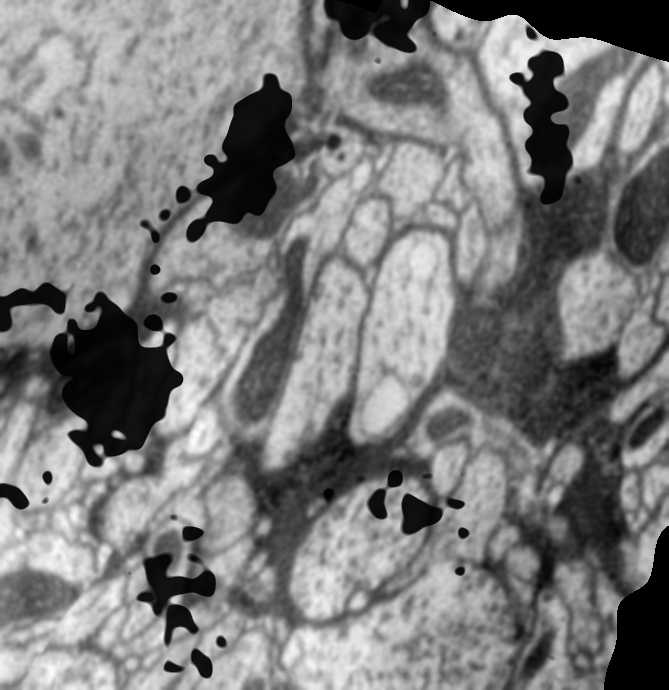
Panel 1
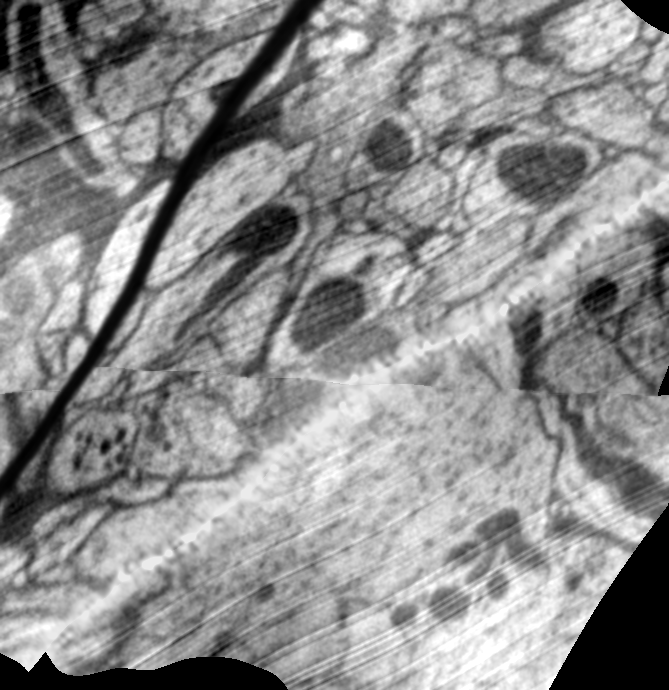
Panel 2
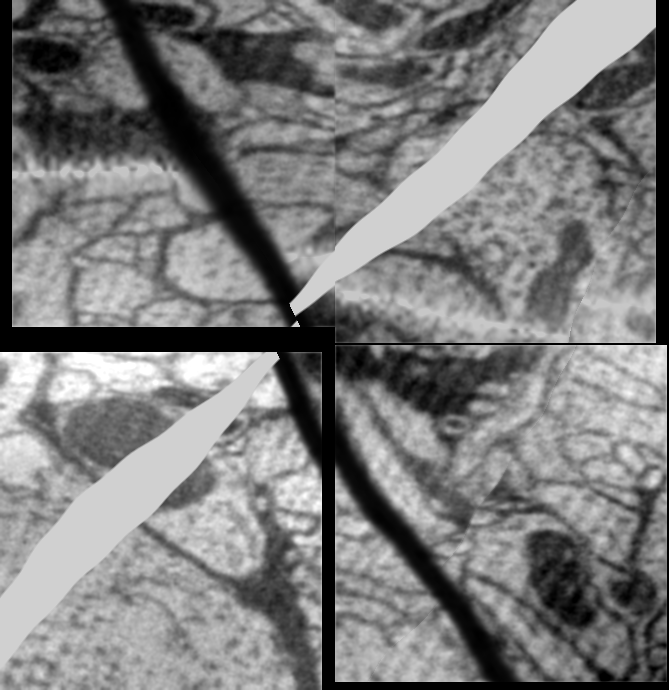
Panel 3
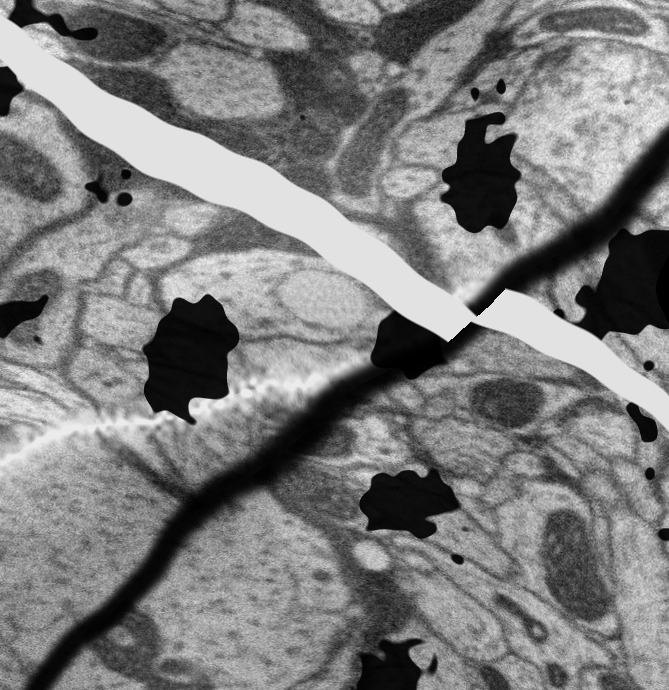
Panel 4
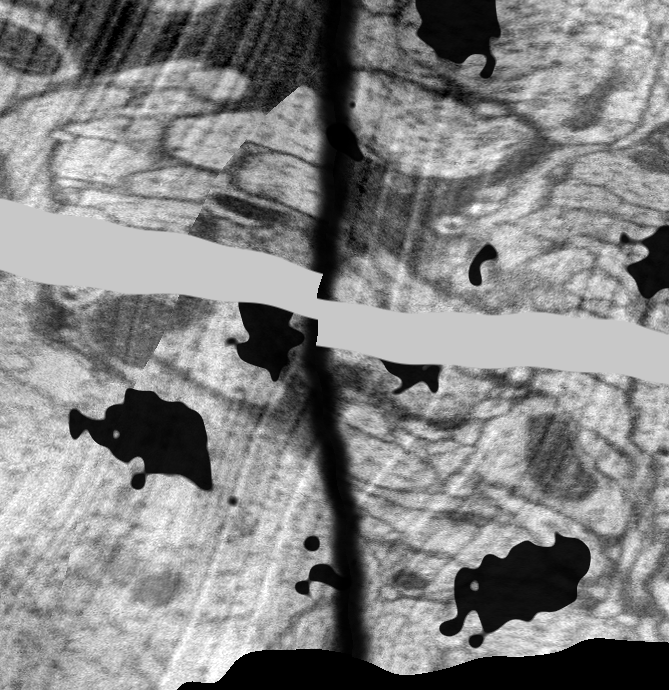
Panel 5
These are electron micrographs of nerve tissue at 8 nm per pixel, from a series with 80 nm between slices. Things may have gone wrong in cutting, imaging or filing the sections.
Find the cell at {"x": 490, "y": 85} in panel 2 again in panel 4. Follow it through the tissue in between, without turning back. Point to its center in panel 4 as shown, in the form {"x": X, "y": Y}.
{"x": 609, "y": 432}

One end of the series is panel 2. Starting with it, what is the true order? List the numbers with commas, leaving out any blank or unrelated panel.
2, 4, 1, 5, 3

